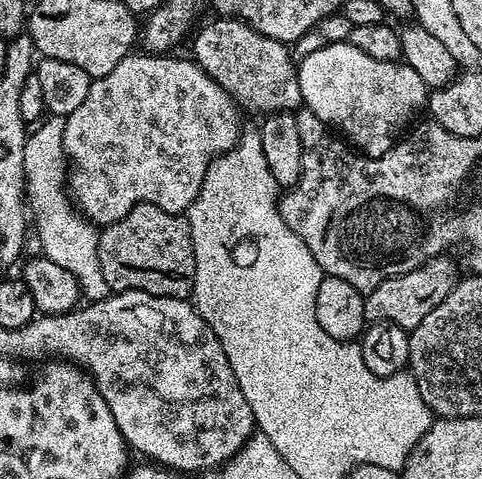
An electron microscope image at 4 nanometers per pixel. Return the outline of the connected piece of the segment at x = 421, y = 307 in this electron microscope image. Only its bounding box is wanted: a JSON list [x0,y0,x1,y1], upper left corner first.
[364,255,459,331]

